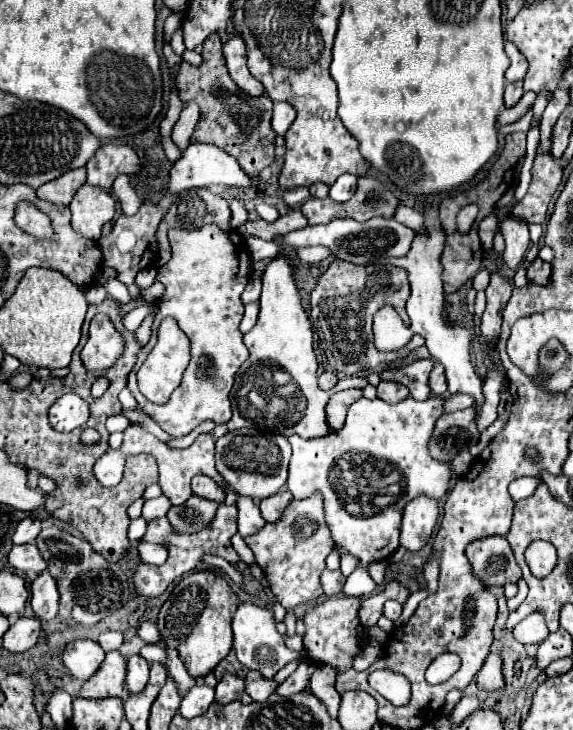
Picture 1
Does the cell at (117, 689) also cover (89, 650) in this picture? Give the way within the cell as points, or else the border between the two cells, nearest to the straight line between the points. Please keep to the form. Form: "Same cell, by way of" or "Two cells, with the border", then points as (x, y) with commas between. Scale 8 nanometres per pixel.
Two cells, with the border (85, 682), (91, 678), (91, 675), (95, 674), (95, 671), (100, 669), (102, 662), (105, 660), (106, 652)

